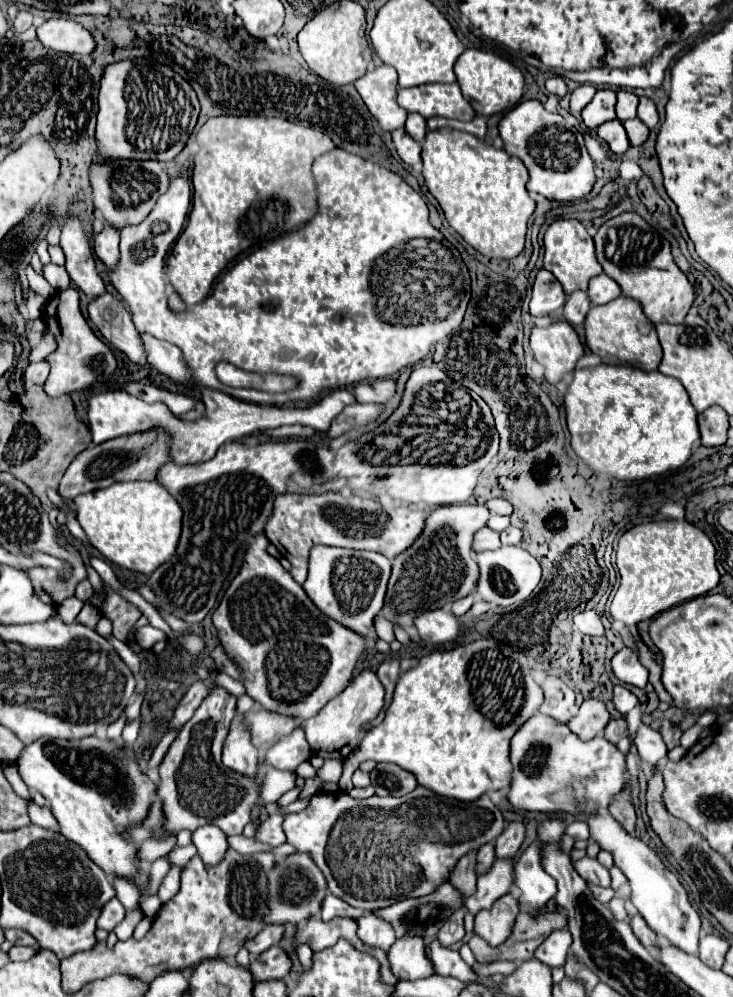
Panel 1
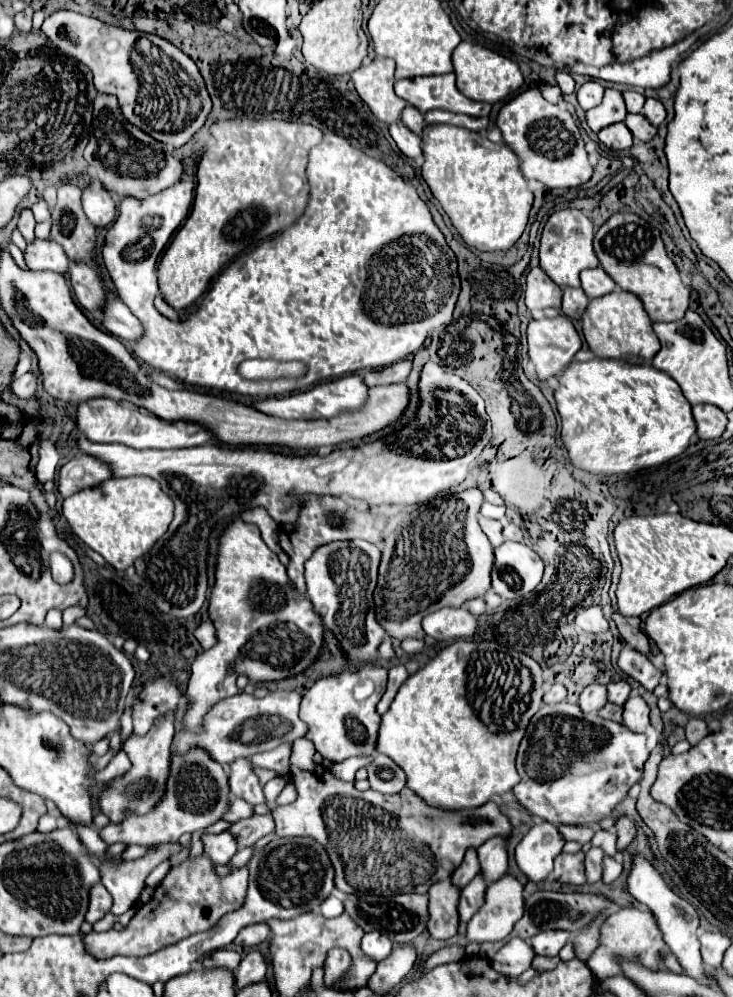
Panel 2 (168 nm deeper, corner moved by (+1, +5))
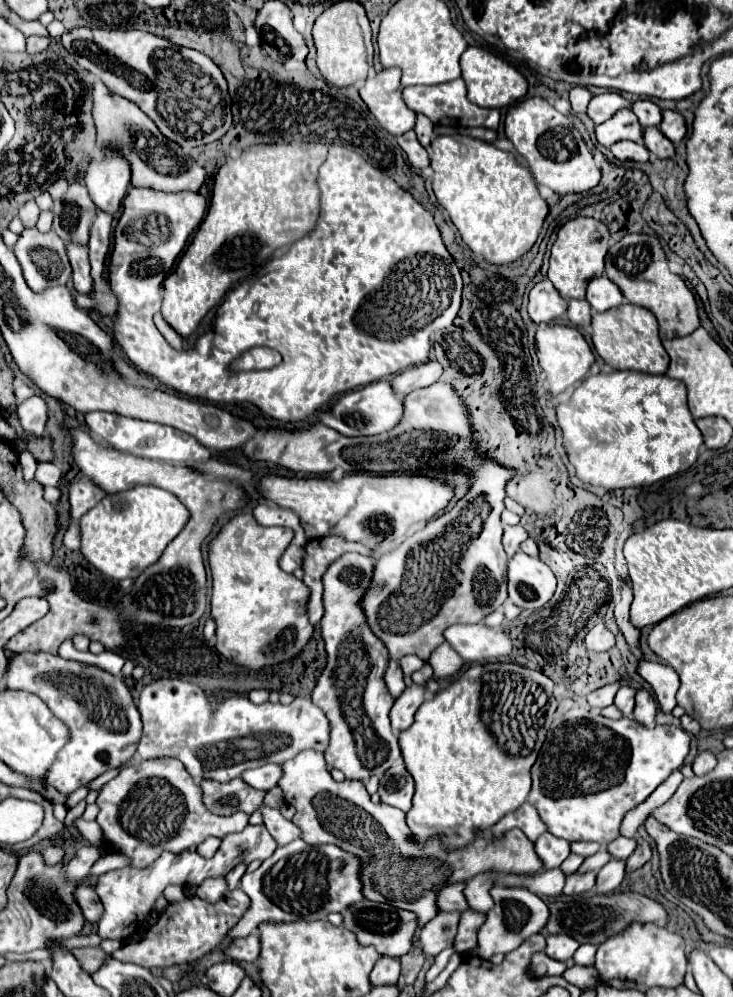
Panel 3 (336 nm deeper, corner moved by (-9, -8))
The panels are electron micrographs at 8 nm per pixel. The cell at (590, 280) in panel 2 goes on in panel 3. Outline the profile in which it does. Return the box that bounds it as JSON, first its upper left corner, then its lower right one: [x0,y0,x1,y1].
[587,276,623,312]

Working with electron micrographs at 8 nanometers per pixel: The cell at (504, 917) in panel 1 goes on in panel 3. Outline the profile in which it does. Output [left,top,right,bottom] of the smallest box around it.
[477,886,549,960]

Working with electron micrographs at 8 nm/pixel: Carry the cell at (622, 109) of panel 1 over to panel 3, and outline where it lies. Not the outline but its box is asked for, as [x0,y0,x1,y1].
[631,100,661,126]

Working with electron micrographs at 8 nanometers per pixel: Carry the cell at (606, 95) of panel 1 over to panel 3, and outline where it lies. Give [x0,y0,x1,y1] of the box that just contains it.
[595,108,643,148]

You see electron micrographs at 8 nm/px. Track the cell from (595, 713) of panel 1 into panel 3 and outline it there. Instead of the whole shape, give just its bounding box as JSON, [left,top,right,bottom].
[587,684,621,710]

